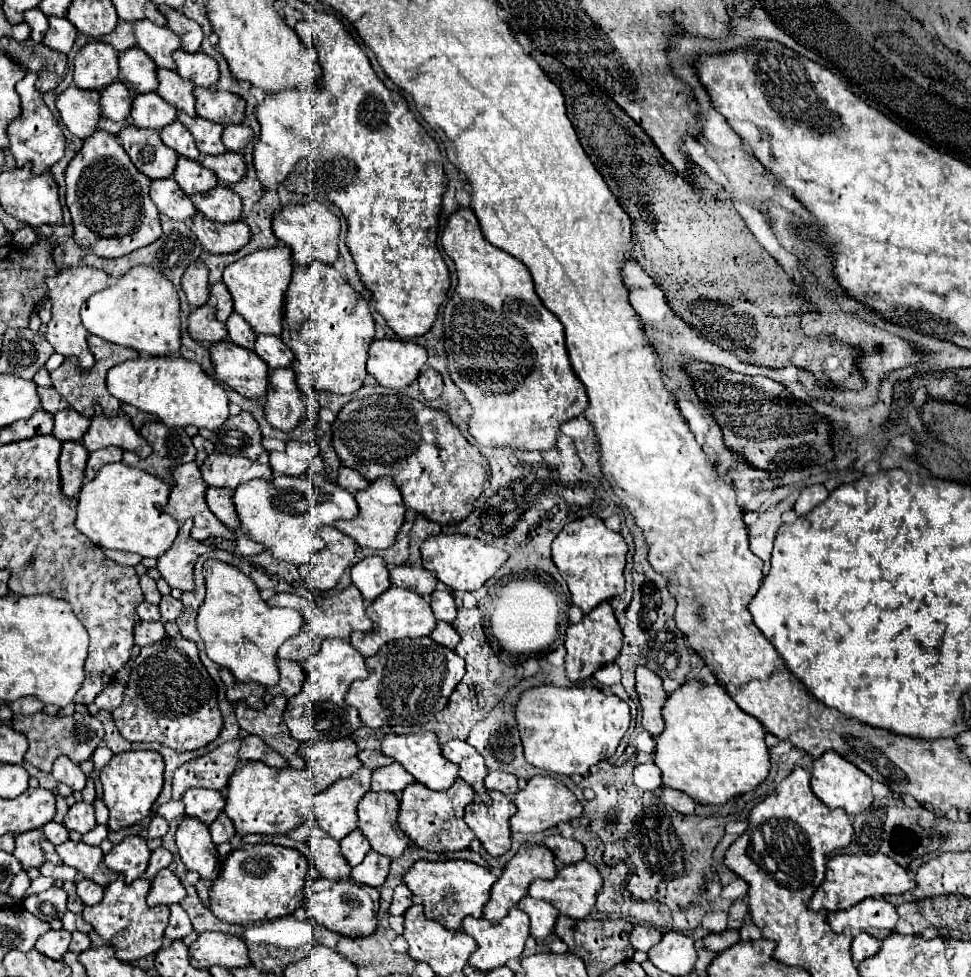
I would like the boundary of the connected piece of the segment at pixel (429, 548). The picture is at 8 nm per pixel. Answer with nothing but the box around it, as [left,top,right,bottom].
[420,534,508,592]

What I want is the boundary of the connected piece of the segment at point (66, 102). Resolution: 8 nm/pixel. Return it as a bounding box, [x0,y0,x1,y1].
[56,86,100,140]

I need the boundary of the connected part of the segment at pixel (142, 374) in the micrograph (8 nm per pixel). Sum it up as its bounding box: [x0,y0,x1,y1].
[108,356,228,430]

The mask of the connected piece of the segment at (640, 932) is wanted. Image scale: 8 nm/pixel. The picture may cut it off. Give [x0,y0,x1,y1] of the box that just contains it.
[630,926,662,952]

